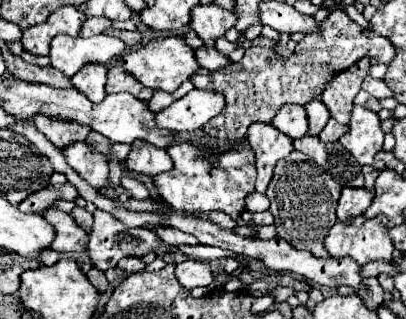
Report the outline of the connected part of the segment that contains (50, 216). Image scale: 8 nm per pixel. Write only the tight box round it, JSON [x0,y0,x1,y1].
[42,207,88,253]

